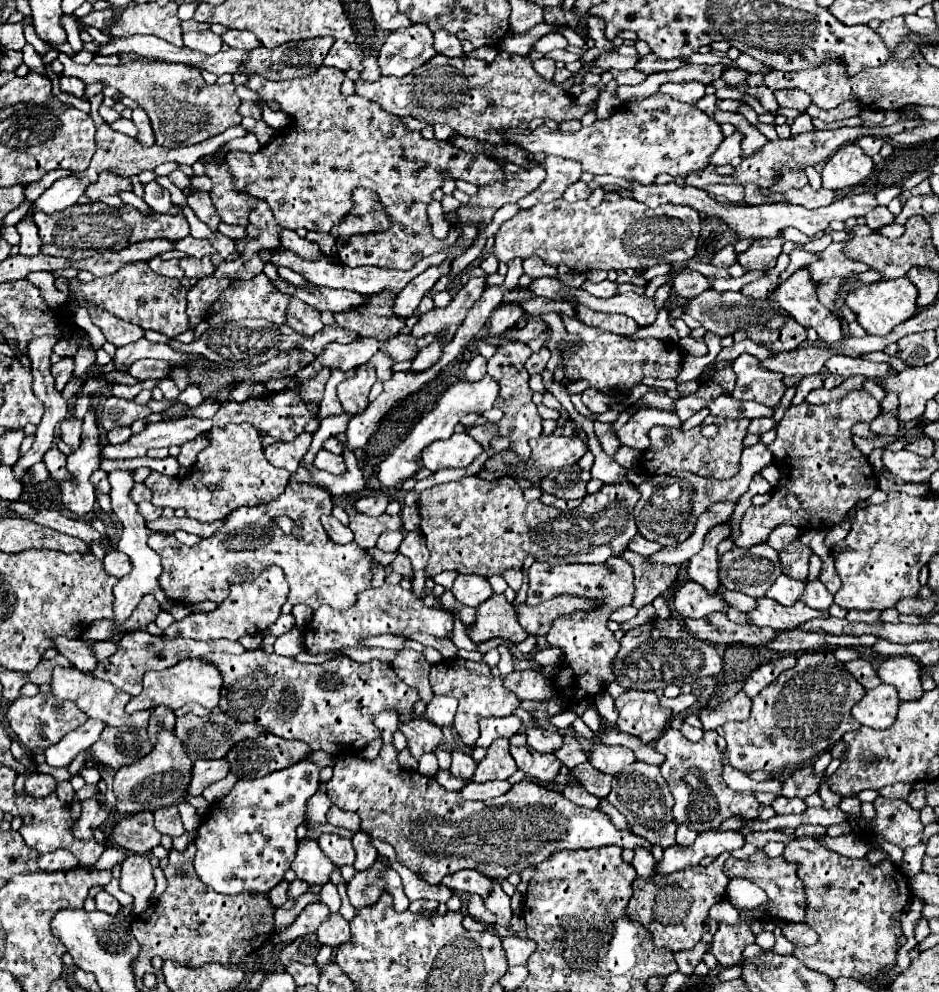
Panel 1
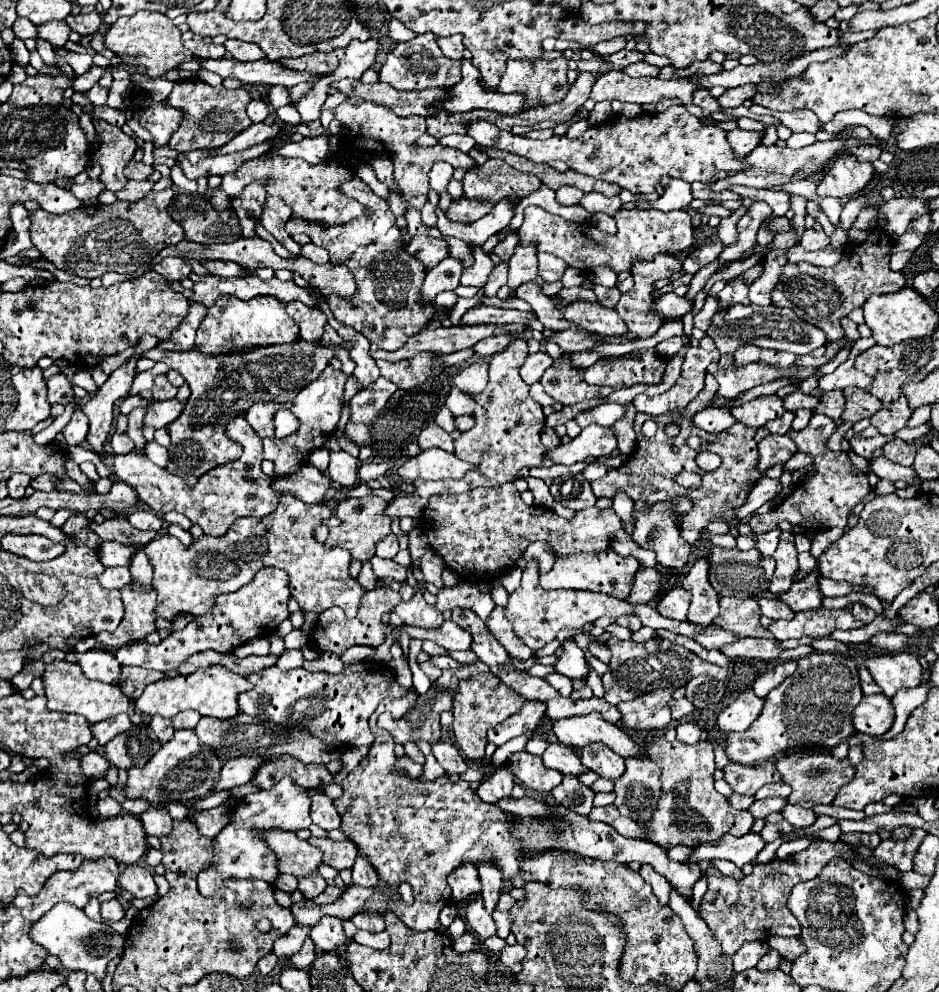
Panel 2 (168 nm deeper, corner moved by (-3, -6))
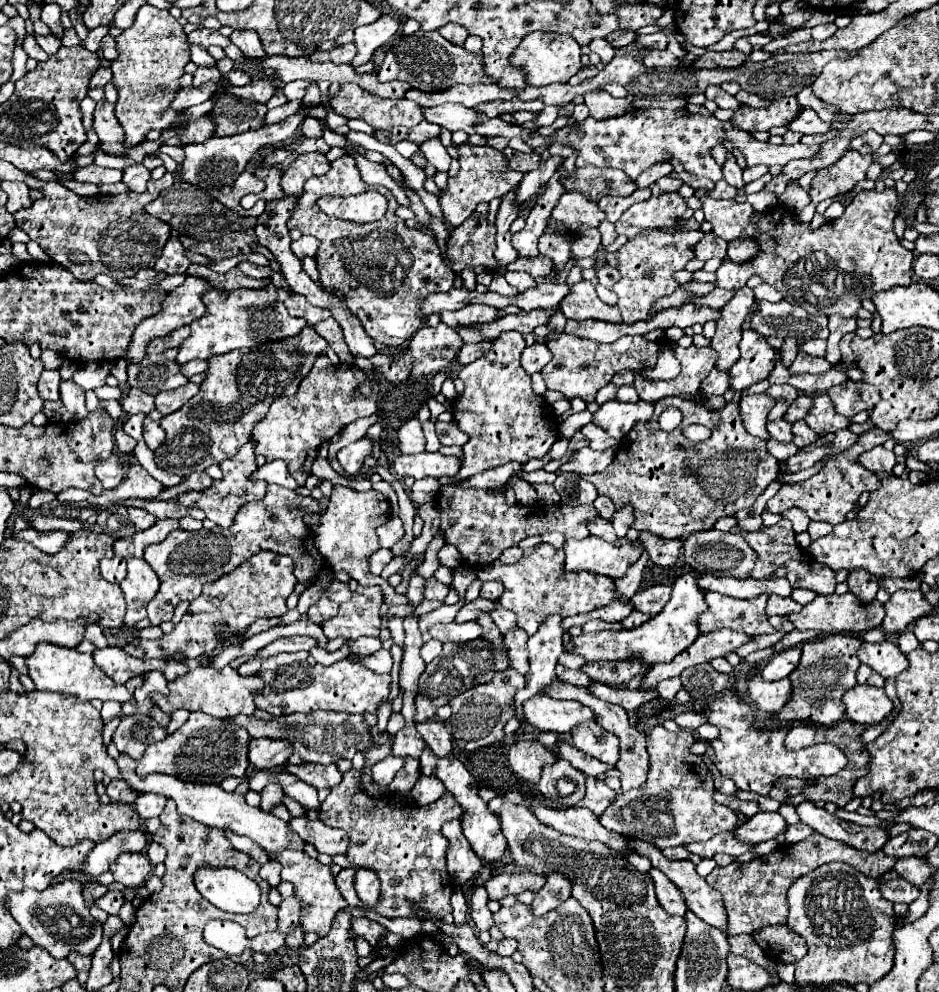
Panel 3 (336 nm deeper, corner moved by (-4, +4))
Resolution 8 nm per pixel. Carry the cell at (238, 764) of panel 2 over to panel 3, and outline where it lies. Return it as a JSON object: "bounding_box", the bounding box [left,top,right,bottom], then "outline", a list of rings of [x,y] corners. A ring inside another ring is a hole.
{"bounding_box":[248,739,292,769],"outline":[[[252,739],[248,749],[248,761],[254,769],[272,769],[292,755],[292,747],[284,739]]]}

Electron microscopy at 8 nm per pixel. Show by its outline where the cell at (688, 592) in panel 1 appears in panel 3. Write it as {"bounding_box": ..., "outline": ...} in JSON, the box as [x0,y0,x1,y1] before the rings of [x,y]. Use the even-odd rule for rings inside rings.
{"bounding_box":[632,583,672,617],"outline":[[[666,583],[666,585],[652,585],[652,587],[646,587],[646,589],[638,591],[632,597],[632,603],[634,603],[634,607],[638,611],[654,617],[668,603],[670,593],[672,593],[672,585],[670,583]]]}

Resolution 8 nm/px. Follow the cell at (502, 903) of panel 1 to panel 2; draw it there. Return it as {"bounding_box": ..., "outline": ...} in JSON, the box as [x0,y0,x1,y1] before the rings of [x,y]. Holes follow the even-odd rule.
{"bounding_box":[477,861,503,913],"outline":[[[479,861],[477,871],[479,871],[481,885],[483,885],[481,895],[483,895],[485,907],[489,913],[493,913],[497,899],[499,899],[499,889],[503,885],[503,873],[495,863],[489,863],[489,861]]]}

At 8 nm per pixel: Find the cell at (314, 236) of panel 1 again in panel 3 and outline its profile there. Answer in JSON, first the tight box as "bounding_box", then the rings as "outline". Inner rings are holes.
{"bounding_box":[292,235,320,257],"outline":[[[302,235],[298,241],[292,241],[292,253],[296,257],[304,257],[304,255],[314,257],[318,247],[320,247],[320,243],[314,237],[306,237],[306,235]]]}

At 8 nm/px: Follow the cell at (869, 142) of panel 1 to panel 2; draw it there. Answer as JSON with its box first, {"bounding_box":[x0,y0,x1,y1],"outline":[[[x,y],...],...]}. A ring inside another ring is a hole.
{"bounding_box":[853,145,881,163],"outline":[[[863,145],[863,147],[853,149],[853,155],[855,155],[859,161],[869,161],[869,163],[873,163],[875,159],[879,159],[879,155],[881,155],[881,147]]]}

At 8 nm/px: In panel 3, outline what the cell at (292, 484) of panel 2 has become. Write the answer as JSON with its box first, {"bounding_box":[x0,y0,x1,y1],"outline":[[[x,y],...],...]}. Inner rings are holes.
{"bounding_box":[252,461,300,489],"outline":[[[270,461],[264,467],[260,467],[252,477],[262,479],[266,483],[278,483],[286,489],[300,489],[300,485],[296,485],[296,479],[284,467],[284,461]]]}

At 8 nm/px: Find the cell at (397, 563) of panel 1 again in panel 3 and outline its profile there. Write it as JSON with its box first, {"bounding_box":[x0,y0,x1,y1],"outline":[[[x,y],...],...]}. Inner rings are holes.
{"bounding_box":[370,549,392,575],"outline":[[[378,549],[376,553],[370,555],[370,571],[380,575],[382,569],[392,561],[392,551],[390,549]]]}

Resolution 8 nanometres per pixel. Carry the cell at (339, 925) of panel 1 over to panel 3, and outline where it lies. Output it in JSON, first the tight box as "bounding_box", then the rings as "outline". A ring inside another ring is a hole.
{"bounding_box":[272,851,348,937],"outline":[[[280,851],[276,857],[272,857],[276,861],[282,863],[282,879],[284,881],[292,881],[294,889],[296,889],[296,897],[300,897],[302,905],[304,905],[304,917],[302,917],[302,927],[306,931],[314,931],[320,937],[324,937],[330,927],[332,927],[332,919],[334,915],[344,909],[348,903],[342,899],[342,895],[338,893],[338,887],[334,885],[334,877],[330,873],[328,865],[322,865],[320,861],[308,857],[304,851]]]}

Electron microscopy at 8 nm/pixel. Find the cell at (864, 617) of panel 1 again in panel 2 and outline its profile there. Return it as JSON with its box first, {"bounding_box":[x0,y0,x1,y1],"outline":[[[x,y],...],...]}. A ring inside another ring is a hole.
{"bounding_box":[851,603,877,623],"outline":[[[855,603],[851,611],[853,611],[853,615],[855,615],[859,621],[863,621],[863,623],[871,623],[871,621],[875,619],[875,615],[877,615],[873,609],[865,607],[863,603]]]}

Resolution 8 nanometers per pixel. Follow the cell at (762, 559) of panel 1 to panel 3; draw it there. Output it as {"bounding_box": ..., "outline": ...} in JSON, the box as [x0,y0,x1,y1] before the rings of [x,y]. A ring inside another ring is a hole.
{"bounding_box":[684,529,756,579],"outline":[[[716,529],[692,533],[684,541],[684,557],[686,563],[700,573],[712,573],[712,575],[736,577],[736,579],[748,577],[752,573],[752,565],[756,565],[756,553],[744,541],[742,535],[732,535],[730,531],[716,531]]]}

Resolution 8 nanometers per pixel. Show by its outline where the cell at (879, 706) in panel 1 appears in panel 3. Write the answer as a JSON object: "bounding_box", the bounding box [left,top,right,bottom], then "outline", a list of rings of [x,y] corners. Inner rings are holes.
{"bounding_box":[842,685,894,723],"outline":[[[854,685],[844,693],[842,701],[846,705],[846,717],[856,723],[880,723],[894,709],[884,689],[870,685]]]}

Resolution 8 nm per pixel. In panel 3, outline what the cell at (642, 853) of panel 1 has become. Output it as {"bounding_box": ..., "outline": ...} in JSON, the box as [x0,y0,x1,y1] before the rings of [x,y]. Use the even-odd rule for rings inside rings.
{"bounding_box":[648,867,688,915],"outline":[[[652,867],[648,873],[656,885],[656,897],[658,897],[660,905],[672,915],[684,915],[688,911],[688,907],[684,903],[682,893],[676,889],[676,885],[668,877],[664,877],[664,873],[660,873],[660,869],[656,869],[656,867]]]}

